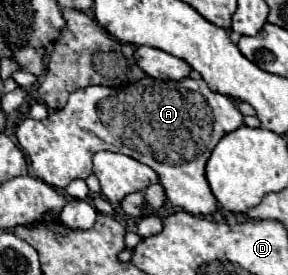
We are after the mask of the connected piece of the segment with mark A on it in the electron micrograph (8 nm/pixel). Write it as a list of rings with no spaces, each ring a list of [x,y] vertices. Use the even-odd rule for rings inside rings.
[[[146,76],[144,80],[138,80],[136,84],[130,84],[126,88],[104,88],[104,86],[88,86],[82,90],[76,90],[70,94],[68,104],[62,110],[50,110],[46,120],[24,120],[16,128],[16,140],[20,148],[26,152],[30,166],[38,178],[42,178],[46,184],[56,188],[66,188],[76,178],[86,178],[92,174],[92,156],[100,150],[126,154],[146,166],[150,166],[158,178],[160,184],[166,190],[168,202],[176,208],[182,208],[194,216],[208,216],[218,210],[216,198],[212,196],[212,190],[208,188],[208,182],[204,180],[204,164],[218,144],[218,140],[244,126],[244,116],[236,108],[236,102],[230,96],[212,92],[208,84],[200,80],[154,80]]]

